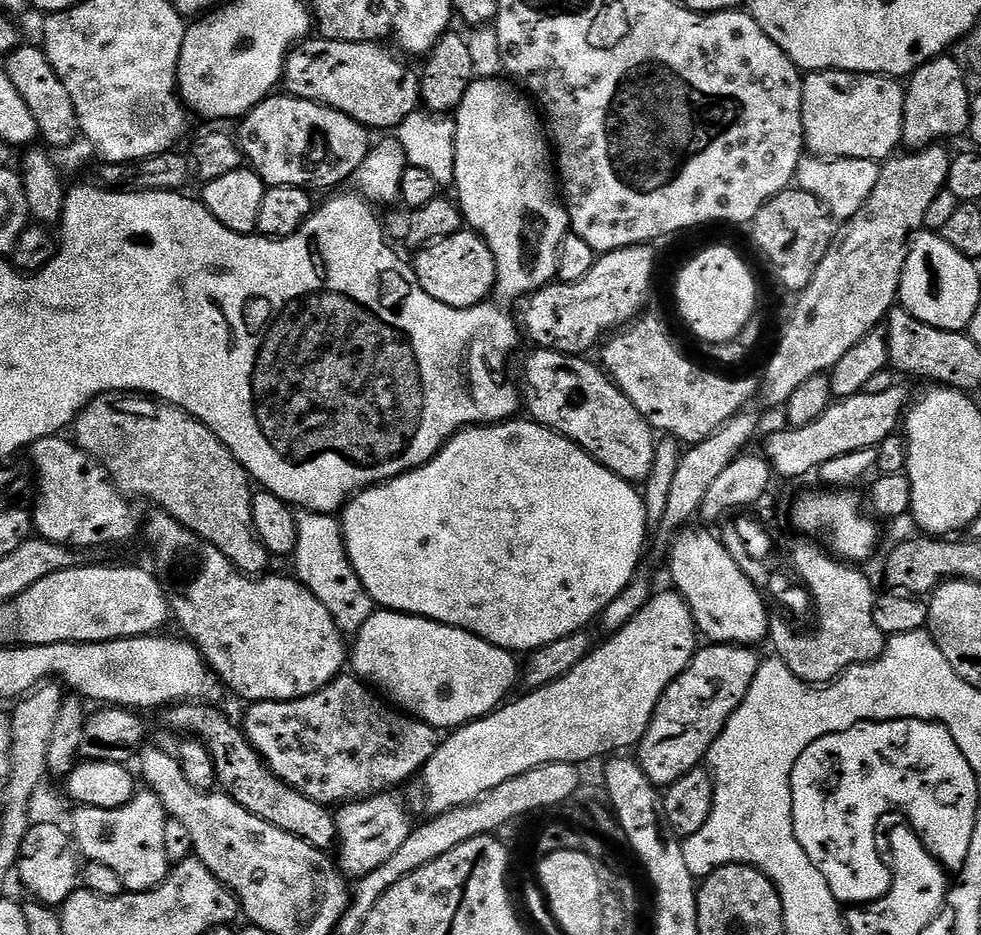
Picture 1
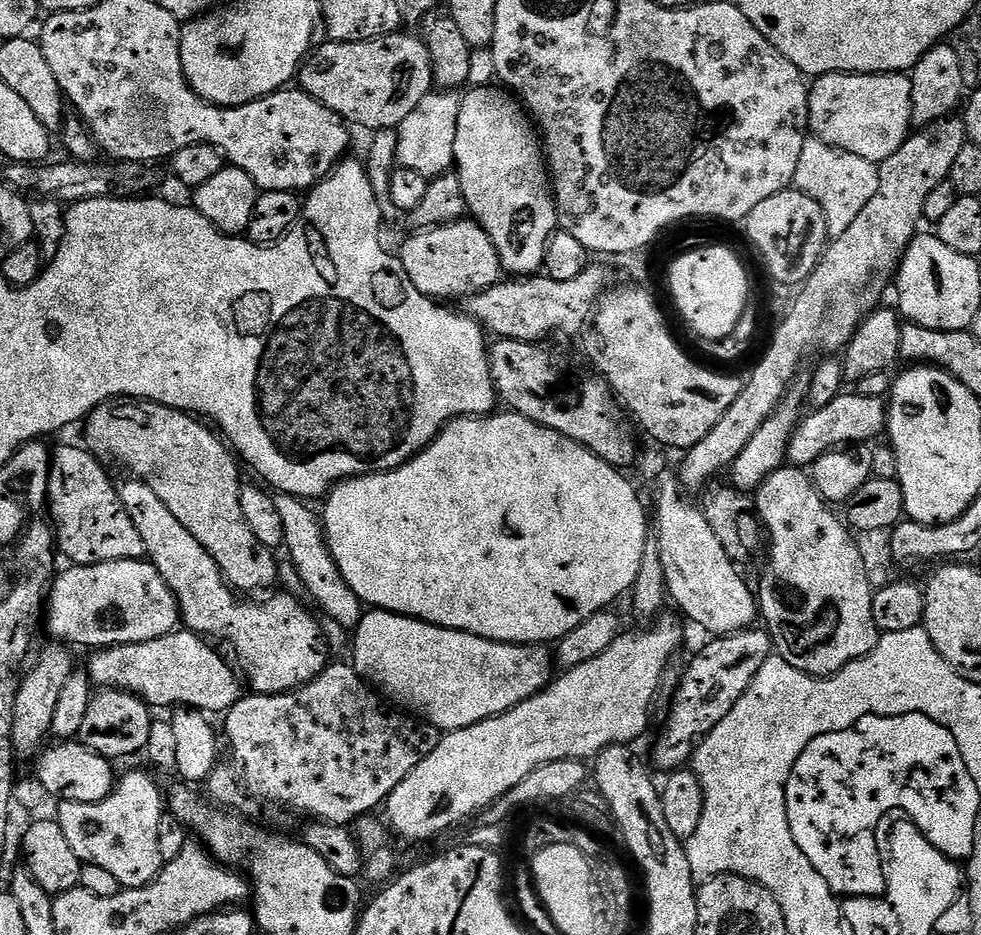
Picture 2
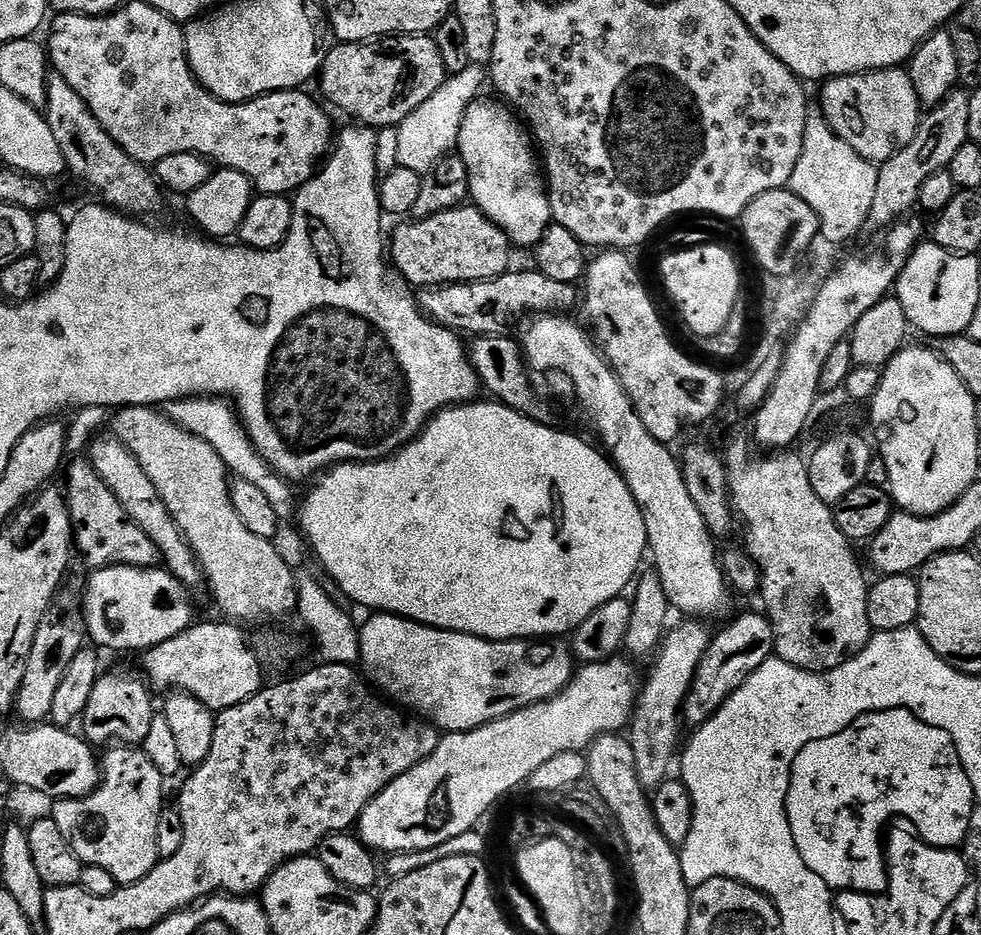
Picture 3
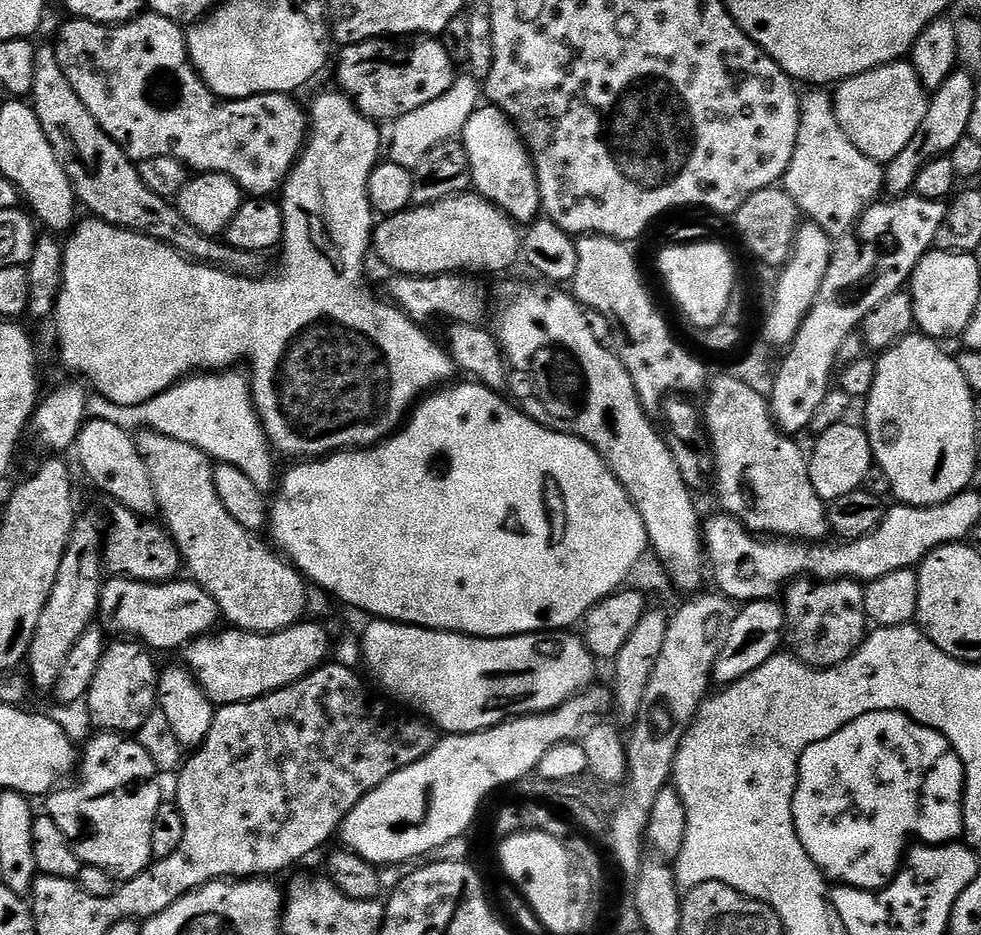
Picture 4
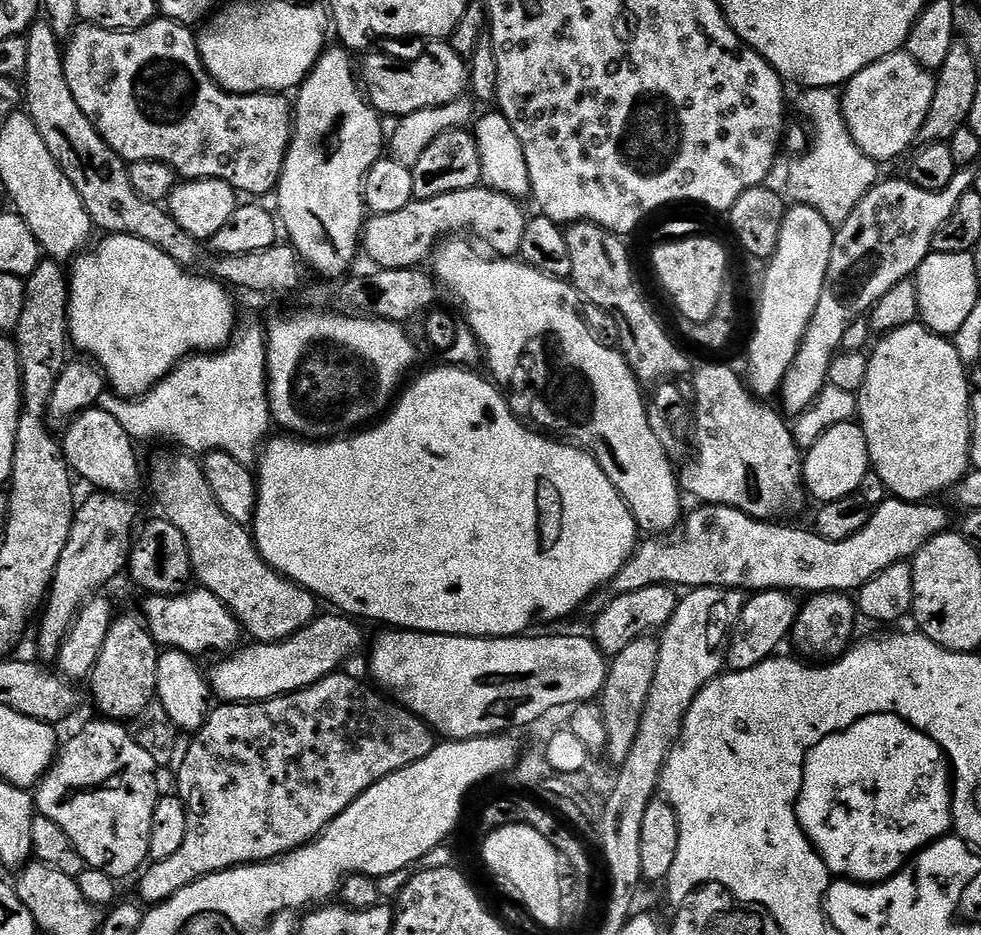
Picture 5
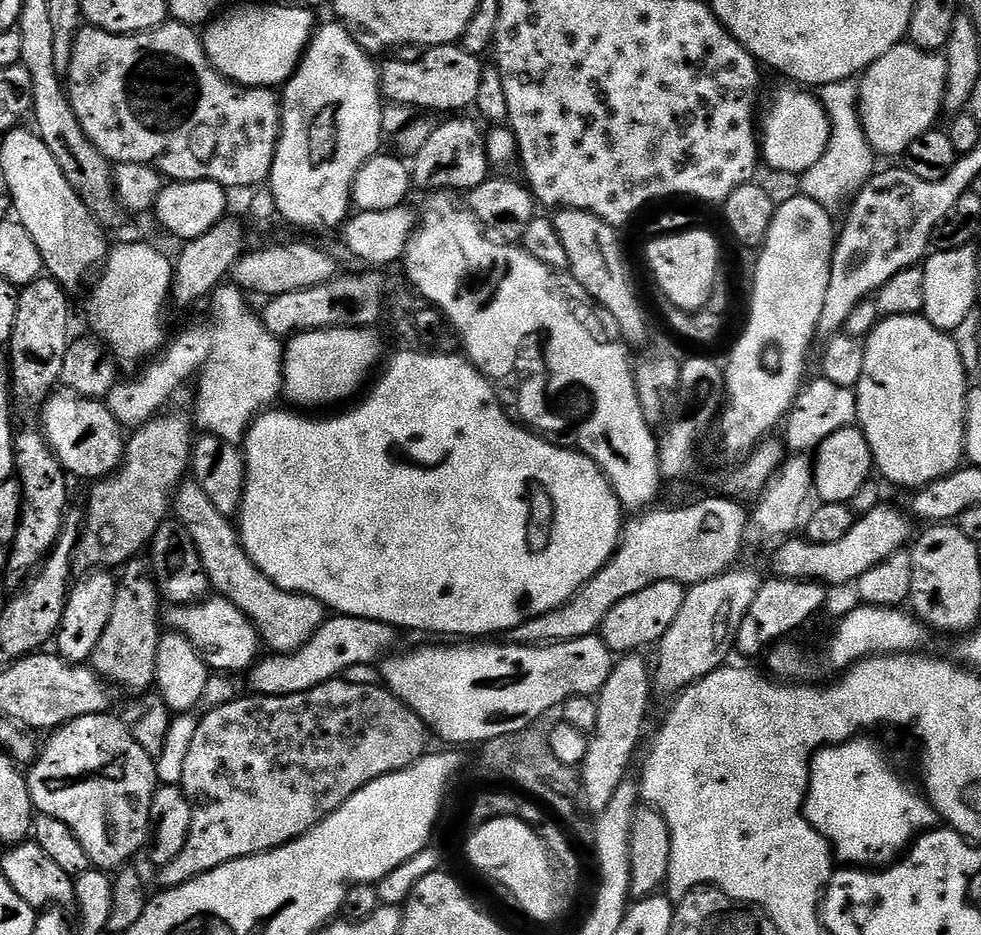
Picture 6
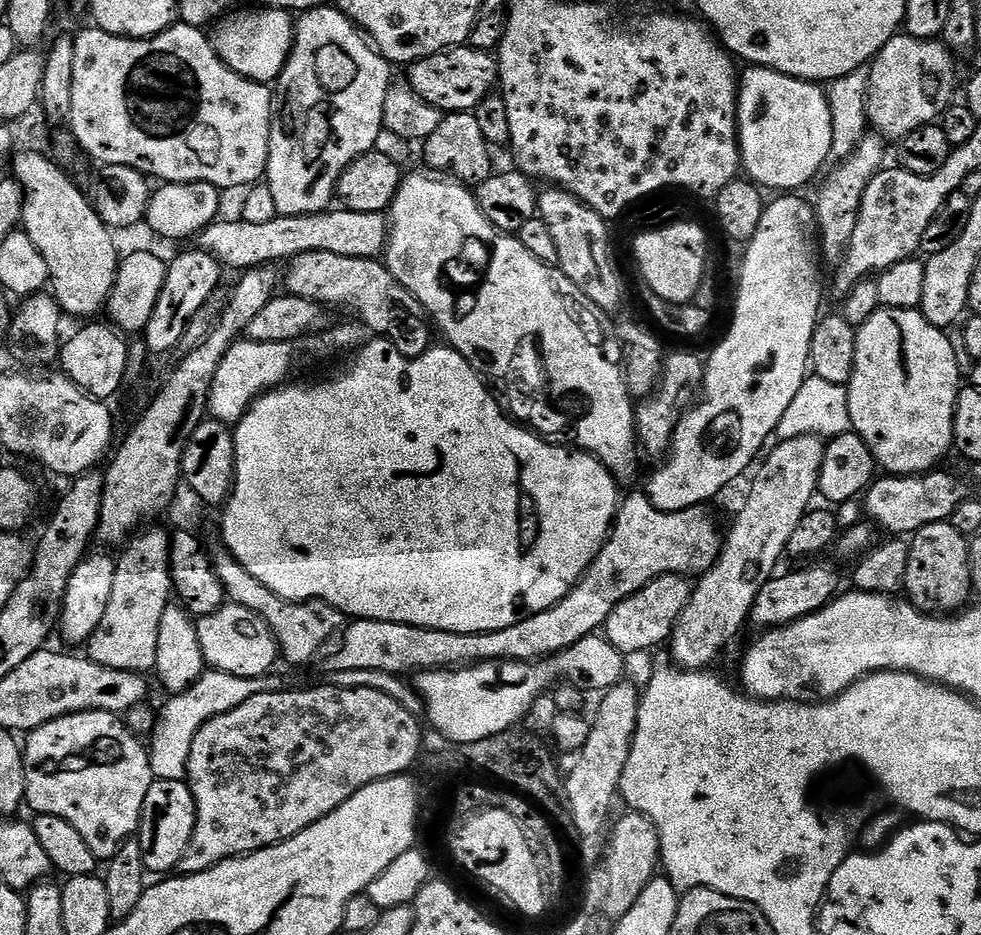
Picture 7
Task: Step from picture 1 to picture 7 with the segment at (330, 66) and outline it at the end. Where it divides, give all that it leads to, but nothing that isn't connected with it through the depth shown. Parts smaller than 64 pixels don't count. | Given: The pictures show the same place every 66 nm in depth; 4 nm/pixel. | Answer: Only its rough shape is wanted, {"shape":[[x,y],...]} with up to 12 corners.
{"shape":[[471,46],[416,60],[406,83],[445,114],[475,113],[498,60]]}

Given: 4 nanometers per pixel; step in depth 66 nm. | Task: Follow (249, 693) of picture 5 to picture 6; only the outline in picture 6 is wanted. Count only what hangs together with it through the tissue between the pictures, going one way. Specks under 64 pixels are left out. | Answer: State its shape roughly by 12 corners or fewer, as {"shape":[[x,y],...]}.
{"shape":[[332,614],[291,656],[257,659],[261,696],[305,692],[397,647],[391,624]]}

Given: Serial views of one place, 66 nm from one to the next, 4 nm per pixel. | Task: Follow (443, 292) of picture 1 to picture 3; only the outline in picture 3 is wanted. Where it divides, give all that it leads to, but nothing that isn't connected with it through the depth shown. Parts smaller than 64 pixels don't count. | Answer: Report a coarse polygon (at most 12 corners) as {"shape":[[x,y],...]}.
{"shape":[[475,206],[404,222],[390,264],[417,289],[509,271],[507,235]]}

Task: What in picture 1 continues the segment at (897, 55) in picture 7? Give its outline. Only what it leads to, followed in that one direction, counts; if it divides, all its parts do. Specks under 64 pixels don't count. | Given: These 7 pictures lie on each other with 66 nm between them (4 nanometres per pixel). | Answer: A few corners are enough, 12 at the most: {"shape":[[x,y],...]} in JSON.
{"shape":[[809,72],[813,157],[884,162],[904,139],[899,79]]}

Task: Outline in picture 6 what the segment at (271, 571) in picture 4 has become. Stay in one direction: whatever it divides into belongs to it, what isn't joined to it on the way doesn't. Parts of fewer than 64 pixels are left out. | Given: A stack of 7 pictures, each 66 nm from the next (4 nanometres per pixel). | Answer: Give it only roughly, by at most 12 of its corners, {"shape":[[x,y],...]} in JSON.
{"shape":[[194,482],[174,516],[209,585],[291,656],[323,626],[323,602],[270,582],[237,525]]}

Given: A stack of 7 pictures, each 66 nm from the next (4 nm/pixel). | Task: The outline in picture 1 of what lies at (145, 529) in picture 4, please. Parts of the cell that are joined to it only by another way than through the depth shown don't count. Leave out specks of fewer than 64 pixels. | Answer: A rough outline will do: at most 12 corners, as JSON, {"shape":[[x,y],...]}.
{"shape":[[71,439],[31,445],[35,535],[77,550],[138,536],[129,501]]}

